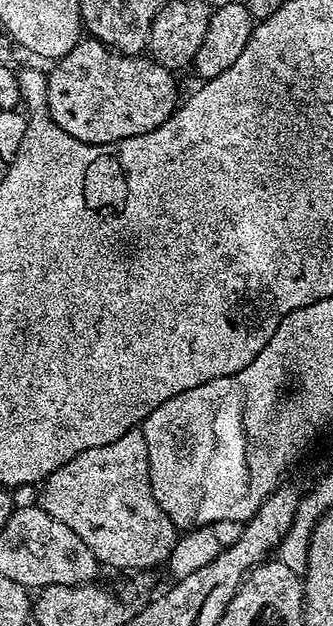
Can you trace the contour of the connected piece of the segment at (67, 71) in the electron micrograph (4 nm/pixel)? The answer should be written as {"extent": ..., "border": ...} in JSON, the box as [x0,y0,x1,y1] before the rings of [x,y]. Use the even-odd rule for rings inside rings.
{"extent":[46,38,180,144],"border":[[[94,38],[80,39],[60,60],[54,61],[46,73],[48,80],[48,108],[52,120],[65,134],[73,134],[86,144],[112,144],[125,138],[149,134],[157,130],[174,114],[180,103],[179,88],[175,85],[176,73],[161,66],[146,55],[124,56],[112,52],[107,45]]]}

